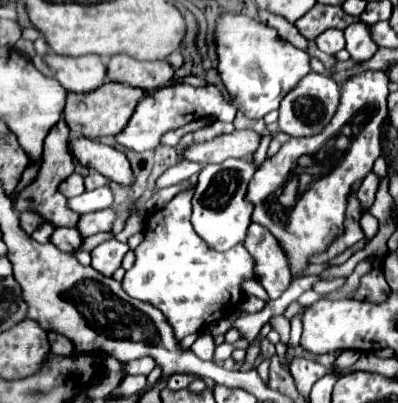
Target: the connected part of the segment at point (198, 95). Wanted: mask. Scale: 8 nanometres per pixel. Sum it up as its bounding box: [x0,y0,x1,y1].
[115,83,237,151]

